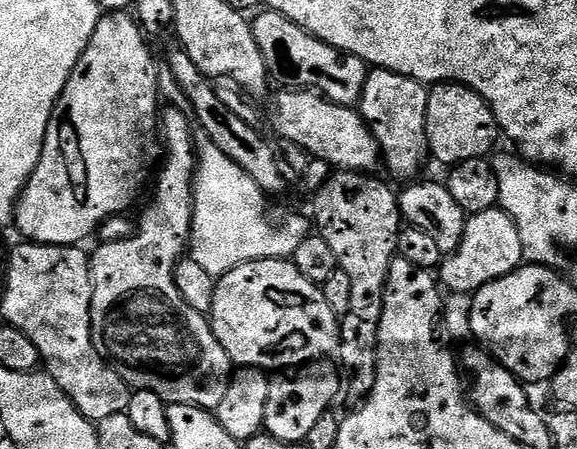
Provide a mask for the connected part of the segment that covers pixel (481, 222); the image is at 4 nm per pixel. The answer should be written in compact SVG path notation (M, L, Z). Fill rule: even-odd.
M495 207L467 216L464 239L455 253L443 260L440 281L453 294L473 295L480 287L511 273L523 261L520 231L516 231L516 223L512 223L512 219L501 207Z

